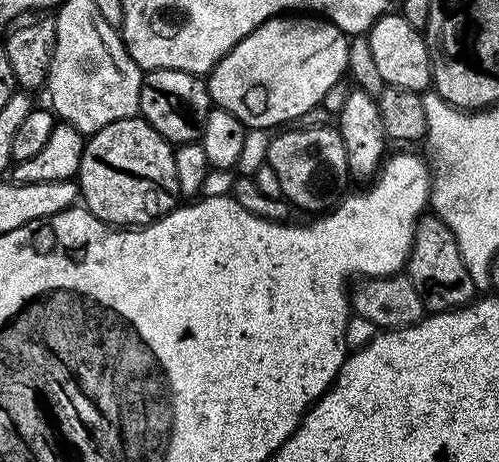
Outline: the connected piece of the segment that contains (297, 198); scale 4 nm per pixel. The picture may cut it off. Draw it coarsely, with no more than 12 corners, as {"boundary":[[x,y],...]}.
{"boundary":[[337,129],[275,133],[265,163],[291,207],[331,205],[346,149]]}

